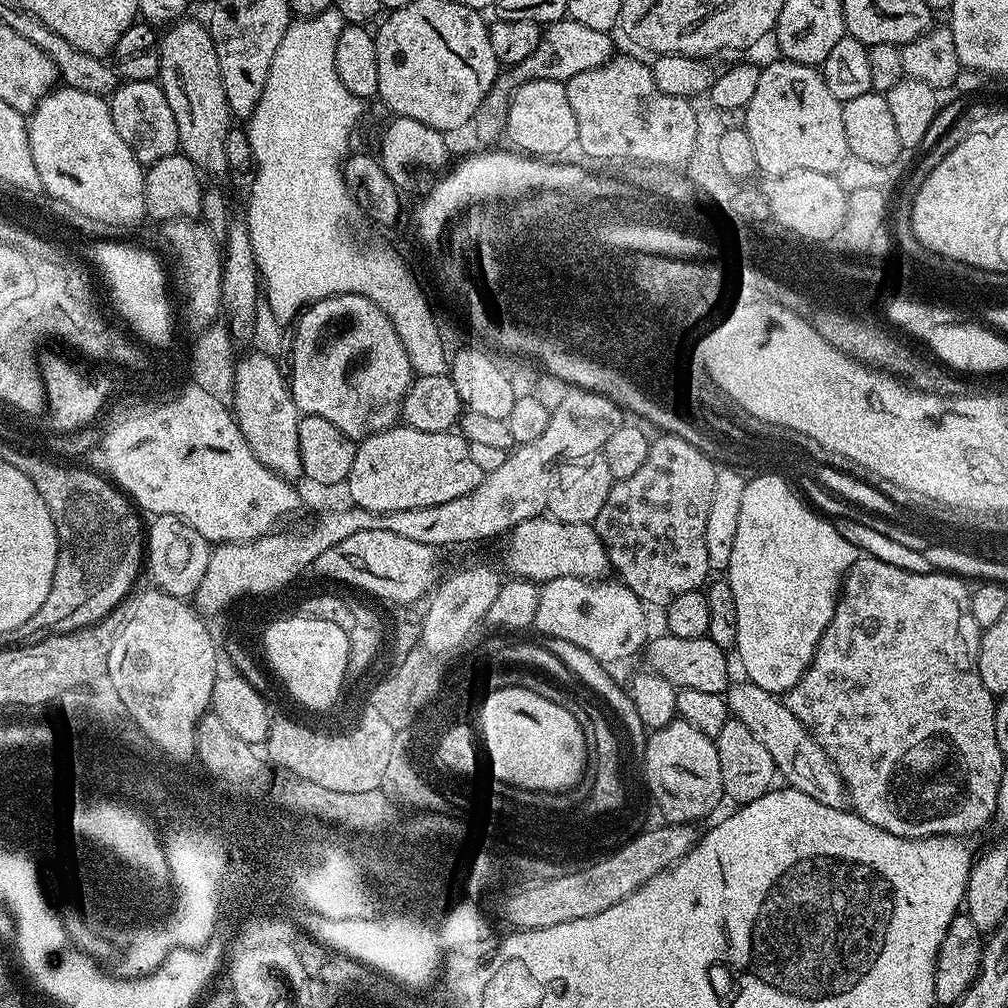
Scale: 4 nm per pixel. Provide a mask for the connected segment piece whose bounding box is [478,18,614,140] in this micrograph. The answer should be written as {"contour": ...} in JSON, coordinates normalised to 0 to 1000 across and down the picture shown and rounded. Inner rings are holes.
{"contour":[[[561,18],[543,25],[539,29],[536,41],[531,50],[518,62],[507,64],[499,73],[493,75],[492,83],[484,91],[480,103],[474,112],[474,123],[480,130],[480,135],[488,139],[492,131],[499,132],[504,118],[504,100],[516,83],[523,79],[555,79],[563,81],[569,77],[569,73],[577,73],[577,69],[589,69],[606,60],[609,55],[607,49],[608,37],[597,30],[585,30],[585,26],[577,26],[577,22],[566,18]],[[504,71],[504,72],[503,72]]]}

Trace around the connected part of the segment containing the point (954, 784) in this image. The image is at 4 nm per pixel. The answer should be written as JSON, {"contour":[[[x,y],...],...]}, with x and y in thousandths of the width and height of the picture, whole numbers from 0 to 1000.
{"contour":[[[860,550],[850,551],[847,562],[843,562],[843,565],[837,573],[837,581],[833,589],[833,594],[829,596],[827,613],[823,613],[823,621],[819,621],[819,625],[812,637],[806,659],[800,665],[800,669],[796,669],[796,673],[793,677],[791,677],[785,685],[777,688],[776,690],[778,699],[784,704],[784,708],[788,708],[788,712],[792,712],[798,717],[803,727],[811,734],[812,739],[819,746],[821,751],[825,753],[827,760],[832,764],[833,771],[837,773],[837,780],[841,783],[844,805],[848,806],[850,810],[855,811],[859,815],[863,815],[867,819],[871,819],[875,823],[879,823],[883,827],[894,829],[895,831],[907,831],[908,833],[916,833],[923,829],[951,829],[953,831],[960,831],[963,830],[963,825],[968,825],[971,821],[978,820],[982,815],[985,816],[988,808],[988,797],[990,796],[990,786],[992,784],[992,777],[994,776],[994,768],[998,764],[998,758],[996,758],[998,747],[990,742],[986,726],[986,710],[990,695],[989,691],[985,690],[982,685],[978,685],[978,681],[970,669],[970,649],[972,648],[972,628],[974,624],[970,617],[966,617],[966,609],[962,605],[964,588],[961,580],[958,581],[955,577],[957,578],[957,576],[948,569],[938,569],[931,566],[900,567],[891,562],[883,562],[883,558],[875,558],[866,552]]]}

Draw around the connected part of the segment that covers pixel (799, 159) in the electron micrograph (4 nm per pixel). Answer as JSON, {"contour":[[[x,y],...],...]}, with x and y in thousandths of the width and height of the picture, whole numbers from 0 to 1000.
{"contour":[[[770,58],[767,63],[757,64],[748,97],[744,97],[740,107],[738,127],[744,133],[744,141],[748,144],[753,170],[763,176],[779,175],[782,171],[796,169],[829,173],[843,153],[839,128],[835,125],[835,100],[823,93],[823,85],[819,85],[816,70],[811,69],[805,63]]]}

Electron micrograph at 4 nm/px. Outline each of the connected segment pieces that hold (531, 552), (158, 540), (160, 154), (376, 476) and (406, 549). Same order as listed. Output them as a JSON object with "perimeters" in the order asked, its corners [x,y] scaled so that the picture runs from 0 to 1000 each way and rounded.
{"perimeters":[[[[537,510],[510,522],[504,541],[500,544],[500,560],[509,572],[529,577],[550,573],[597,575],[604,570],[603,551],[593,534],[590,523],[584,520],[563,520]]],[[[159,510],[152,516],[155,517],[145,524],[145,567],[151,570],[150,578],[156,584],[186,596],[193,592],[200,573],[204,573],[204,565],[212,555],[211,541],[180,513]]],[[[123,79],[111,92],[109,106],[113,129],[117,129],[117,133],[121,133],[121,141],[125,141],[125,145],[129,145],[133,157],[137,157],[139,164],[146,165],[166,155],[176,154],[179,146],[177,121],[173,121],[173,112],[169,109],[169,101],[165,101],[165,93],[159,88],[155,79]]],[[[390,423],[370,433],[356,438],[351,450],[351,462],[343,477],[345,492],[350,501],[368,508],[394,508],[395,506],[415,506],[419,502],[438,502],[458,490],[466,490],[470,482],[479,478],[481,468],[474,466],[468,455],[465,439],[455,428],[438,431],[423,431],[423,427],[411,427],[404,423]]],[[[359,526],[359,530],[347,530],[347,534],[339,534],[335,542],[327,542],[327,546],[315,550],[312,567],[325,575],[358,583],[377,595],[409,599],[412,595],[420,596],[434,582],[438,571],[437,552],[431,542],[387,530],[387,526]]]]}

